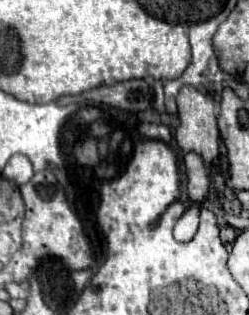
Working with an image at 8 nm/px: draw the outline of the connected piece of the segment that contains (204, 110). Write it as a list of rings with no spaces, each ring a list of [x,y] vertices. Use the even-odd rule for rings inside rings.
[[[194,87],[178,93],[180,125],[176,129],[178,147],[184,153],[198,153],[206,163],[220,163],[220,131],[216,123],[214,99]]]

